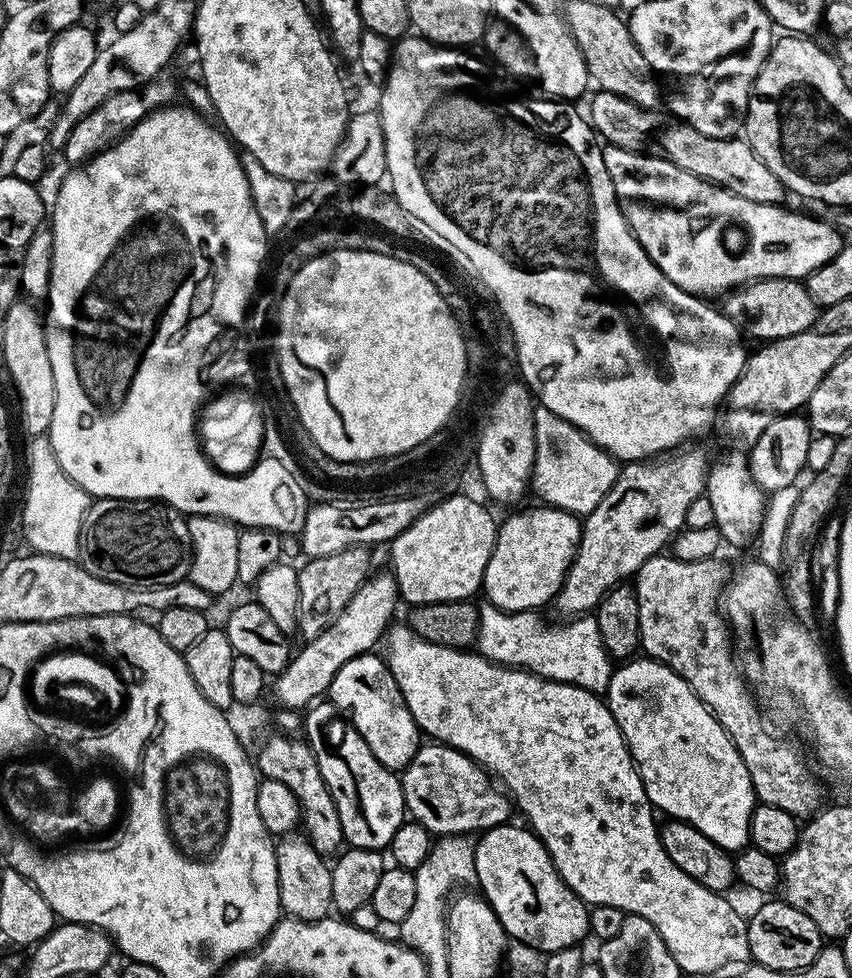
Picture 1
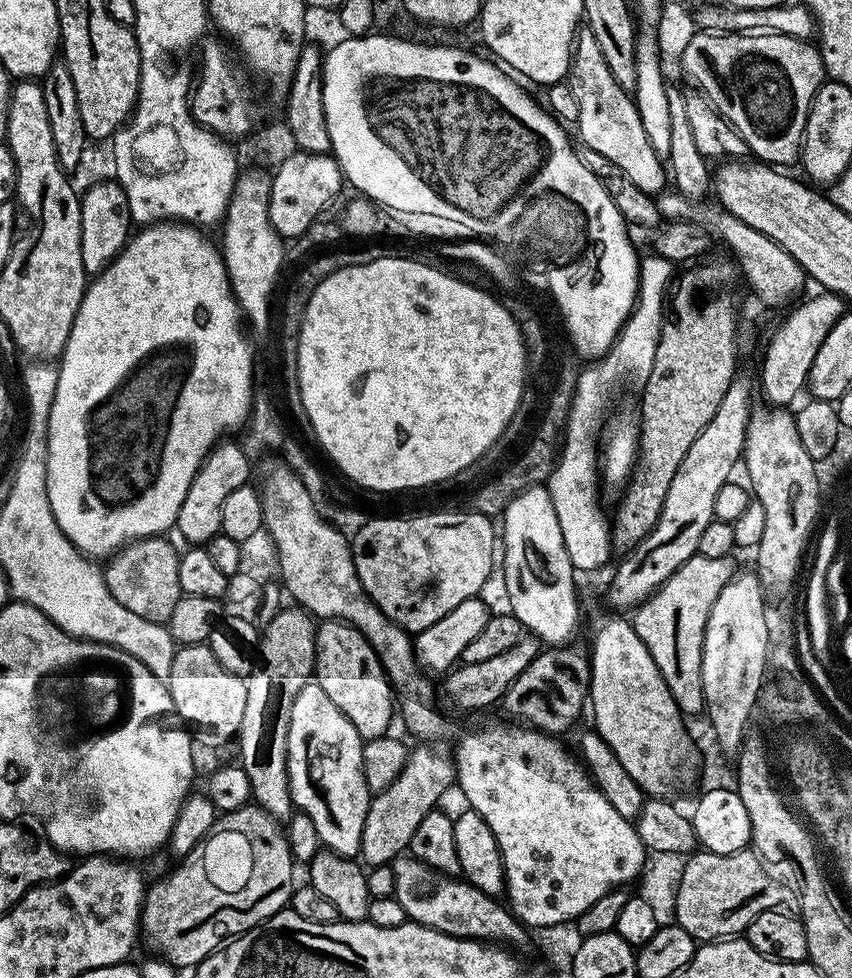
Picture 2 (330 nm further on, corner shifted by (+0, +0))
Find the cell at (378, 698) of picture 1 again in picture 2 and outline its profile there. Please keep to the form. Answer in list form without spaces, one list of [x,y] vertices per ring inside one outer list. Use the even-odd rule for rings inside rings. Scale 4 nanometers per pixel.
[[[325,620],[316,630],[315,683],[326,690],[330,702],[346,714],[346,718],[365,740],[376,740],[387,733],[394,713],[394,689],[384,674],[375,650],[358,629],[341,620]]]

